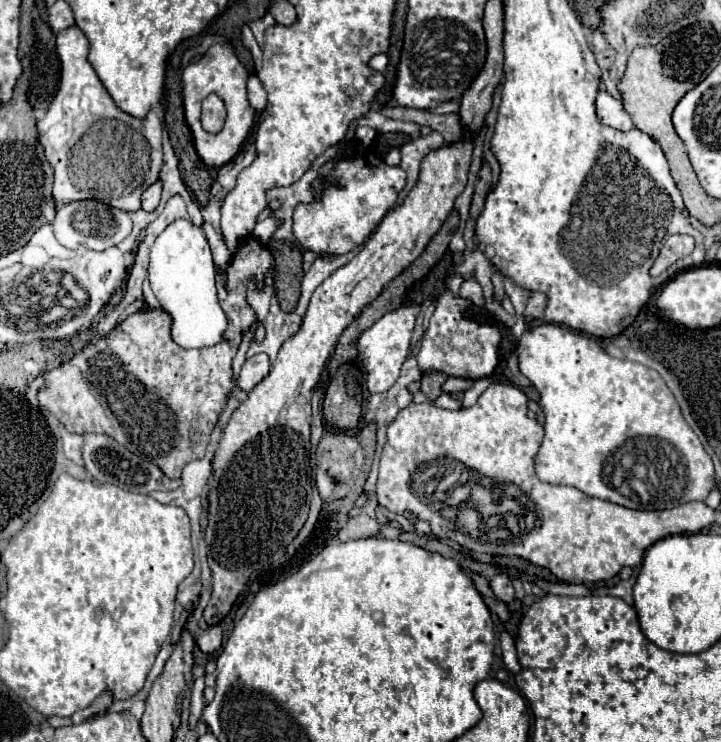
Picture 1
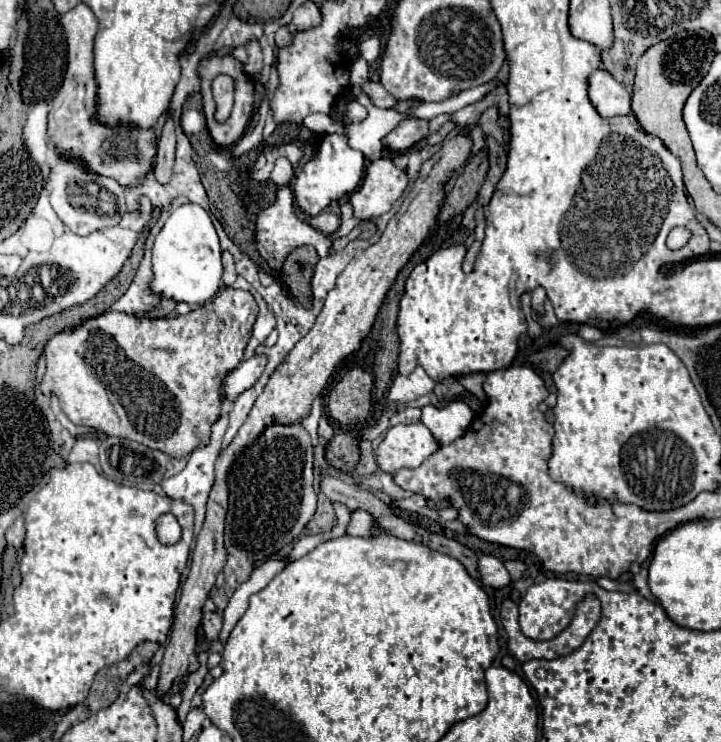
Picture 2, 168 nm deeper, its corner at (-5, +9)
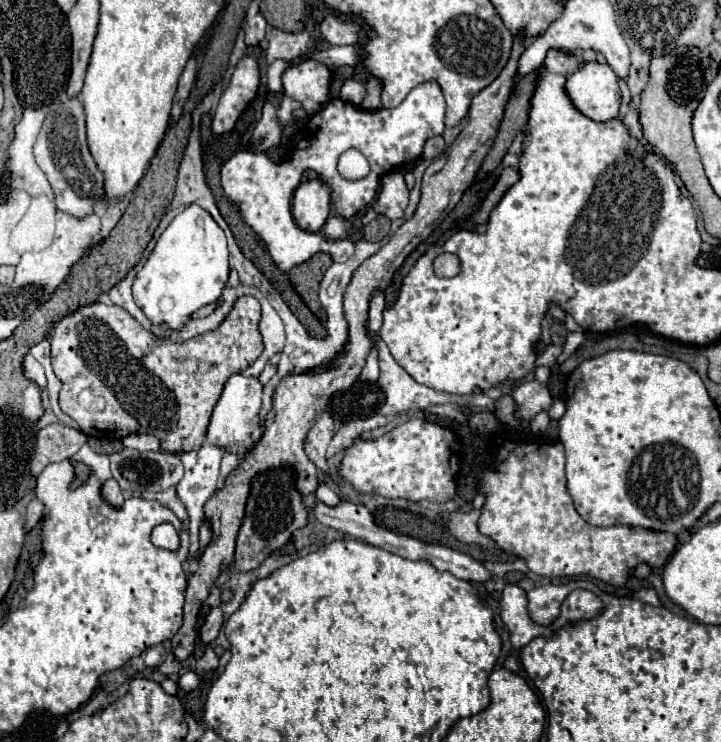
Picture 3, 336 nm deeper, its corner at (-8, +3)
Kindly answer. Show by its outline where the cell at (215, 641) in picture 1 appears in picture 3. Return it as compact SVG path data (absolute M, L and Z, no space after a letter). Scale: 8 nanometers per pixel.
M214 607L214 609L206 615L204 625L200 627L200 639L202 639L202 643L214 641L216 635L218 635L218 631L220 631L220 627L222 627L222 623L224 623L222 611L220 611L220 607Z

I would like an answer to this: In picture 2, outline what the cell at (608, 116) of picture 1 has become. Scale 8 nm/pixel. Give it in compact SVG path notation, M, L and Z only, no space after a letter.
M597 69L589 77L589 99L601 117L631 113L631 95L605 69Z

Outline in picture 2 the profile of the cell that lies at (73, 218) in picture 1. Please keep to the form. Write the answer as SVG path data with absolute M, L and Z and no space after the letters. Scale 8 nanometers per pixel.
M59 159L57 165L49 173L47 189L49 189L49 199L51 199L51 205L57 213L57 217L75 235L89 235L93 231L115 227L115 225L119 225L121 217L127 211L123 187L115 179L85 173L85 169L79 161Z

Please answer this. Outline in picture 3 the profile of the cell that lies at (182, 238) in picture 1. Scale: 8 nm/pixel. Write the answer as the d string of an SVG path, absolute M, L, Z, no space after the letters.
M188 205L158 237L144 267L136 273L132 293L144 315L164 329L182 329L200 307L214 303L228 281L226 235L212 215L200 205Z

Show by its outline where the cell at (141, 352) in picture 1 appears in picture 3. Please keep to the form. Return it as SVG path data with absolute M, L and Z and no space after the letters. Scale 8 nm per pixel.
M240 297L216 331L198 335L186 343L172 343L168 339L158 339L156 335L146 331L122 307L102 305L100 301L78 307L72 315L60 319L52 331L52 367L56 377L64 383L60 391L60 407L78 423L80 431L84 431L88 437L122 439L140 430L158 437L164 453L198 449L206 437L212 409L222 395L226 379L234 373L242 373L244 367L248 367L248 363L254 363L264 351L258 321L260 303L254 297Z

